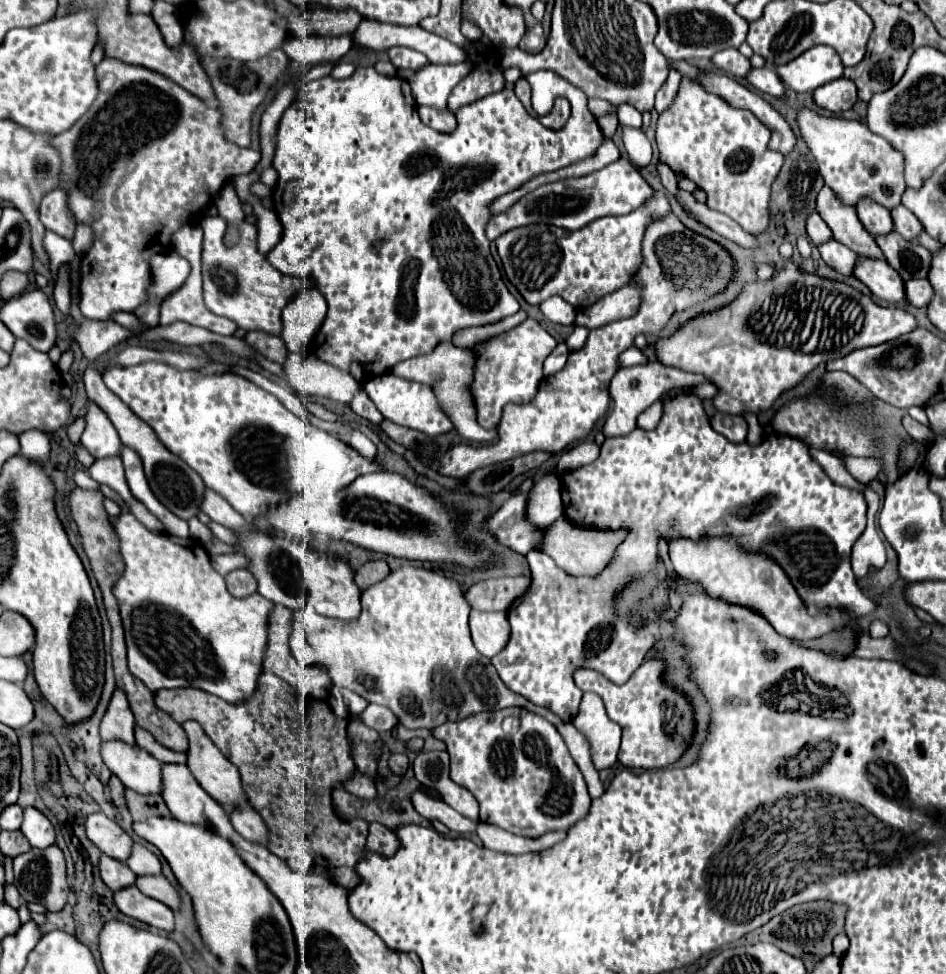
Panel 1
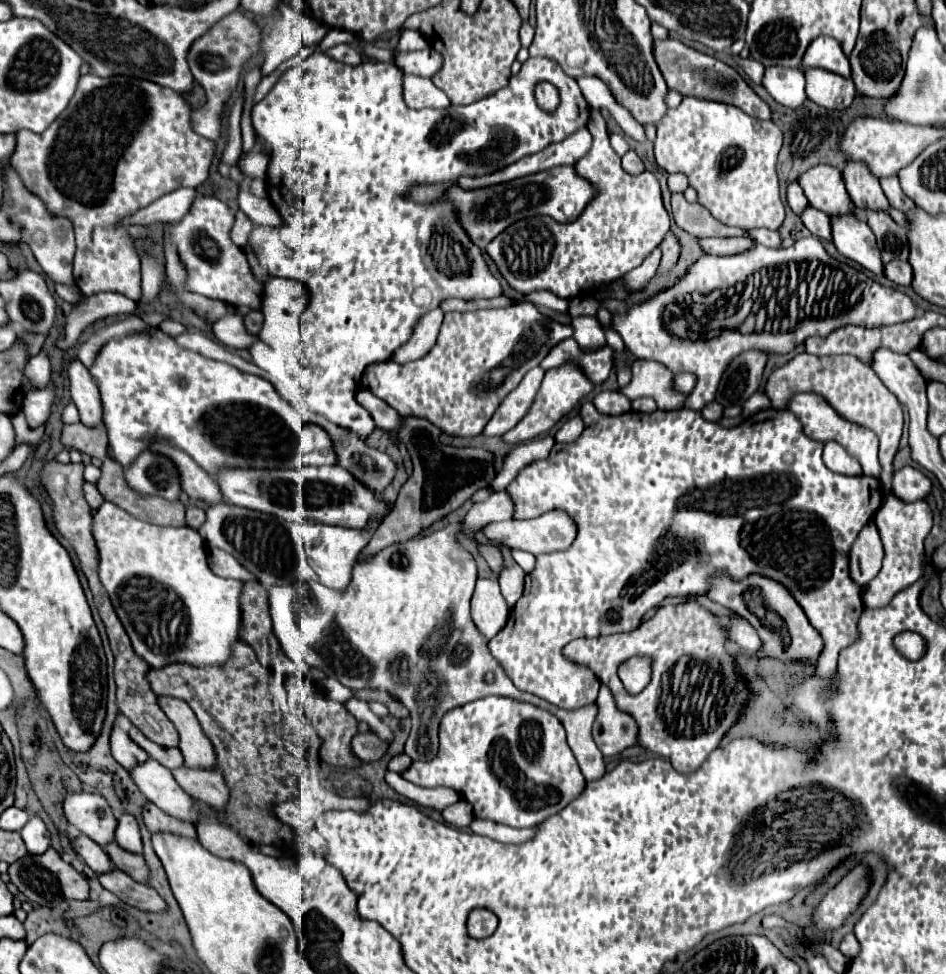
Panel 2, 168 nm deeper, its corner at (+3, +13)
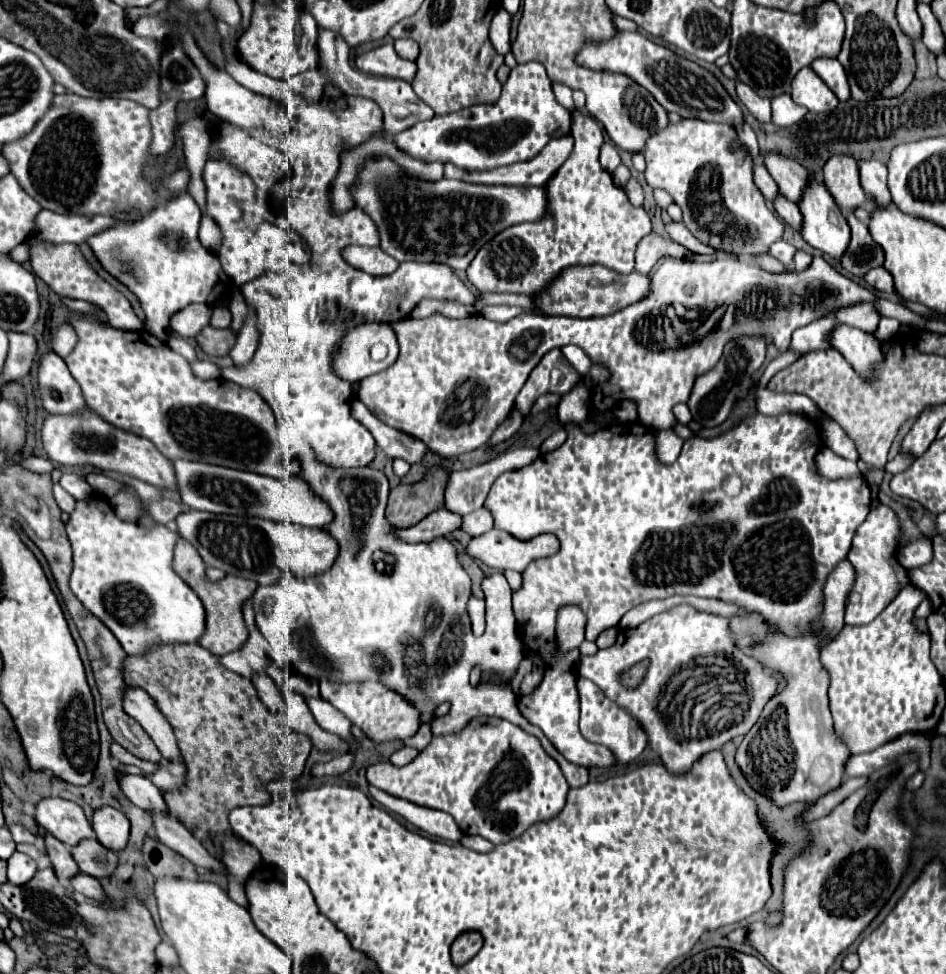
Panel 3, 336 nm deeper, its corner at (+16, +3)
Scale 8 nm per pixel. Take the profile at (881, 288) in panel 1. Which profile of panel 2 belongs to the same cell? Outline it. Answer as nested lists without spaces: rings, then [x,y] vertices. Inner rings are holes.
[[[855,214],[831,218],[833,244],[845,258],[861,264],[877,276],[883,276],[885,264],[881,262],[881,252],[877,250],[877,240],[871,234],[867,222]]]

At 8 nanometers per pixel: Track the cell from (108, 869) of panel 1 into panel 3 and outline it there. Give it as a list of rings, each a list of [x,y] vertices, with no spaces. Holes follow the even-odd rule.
[[[46,834],[44,836],[44,842],[46,842],[46,852],[48,852],[48,858],[52,862],[52,868],[56,872],[56,876],[62,880],[70,880],[74,878],[80,870],[78,870],[78,864],[74,862],[72,854],[70,854],[70,848],[66,844],[62,844],[60,840],[56,840],[52,834]]]

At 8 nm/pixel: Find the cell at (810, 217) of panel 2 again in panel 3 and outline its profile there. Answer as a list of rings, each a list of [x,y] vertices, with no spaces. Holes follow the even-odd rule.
[[[776,196],[776,200],[774,200],[774,210],[778,212],[778,216],[786,222],[786,224],[790,224],[794,230],[800,230],[802,228],[802,216],[800,216],[800,210],[798,210],[798,206],[796,206],[796,202],[790,202],[790,200],[786,200],[784,196]]]

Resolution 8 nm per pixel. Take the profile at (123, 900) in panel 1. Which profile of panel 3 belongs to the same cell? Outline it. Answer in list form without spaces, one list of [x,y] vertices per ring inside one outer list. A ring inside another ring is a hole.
[[[78,872],[78,874],[70,880],[70,884],[72,884],[74,892],[84,894],[86,898],[92,898],[92,900],[106,900],[106,894],[104,894],[100,882],[98,882],[96,878],[88,876],[88,874]]]

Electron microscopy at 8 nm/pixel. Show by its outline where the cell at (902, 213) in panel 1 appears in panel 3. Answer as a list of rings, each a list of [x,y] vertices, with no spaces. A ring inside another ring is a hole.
[[[858,160],[860,170],[860,184],[864,192],[876,202],[876,204],[890,204],[890,192],[886,186],[886,166],[878,160]]]

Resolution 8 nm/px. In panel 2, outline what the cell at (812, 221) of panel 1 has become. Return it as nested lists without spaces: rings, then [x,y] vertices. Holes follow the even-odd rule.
[[[797,182],[789,184],[789,188],[787,188],[787,202],[789,202],[789,208],[795,214],[799,214],[801,210],[805,210],[805,206],[809,206],[809,202],[807,202],[807,198],[805,198],[805,194],[803,194],[803,190],[801,190],[801,186]]]

